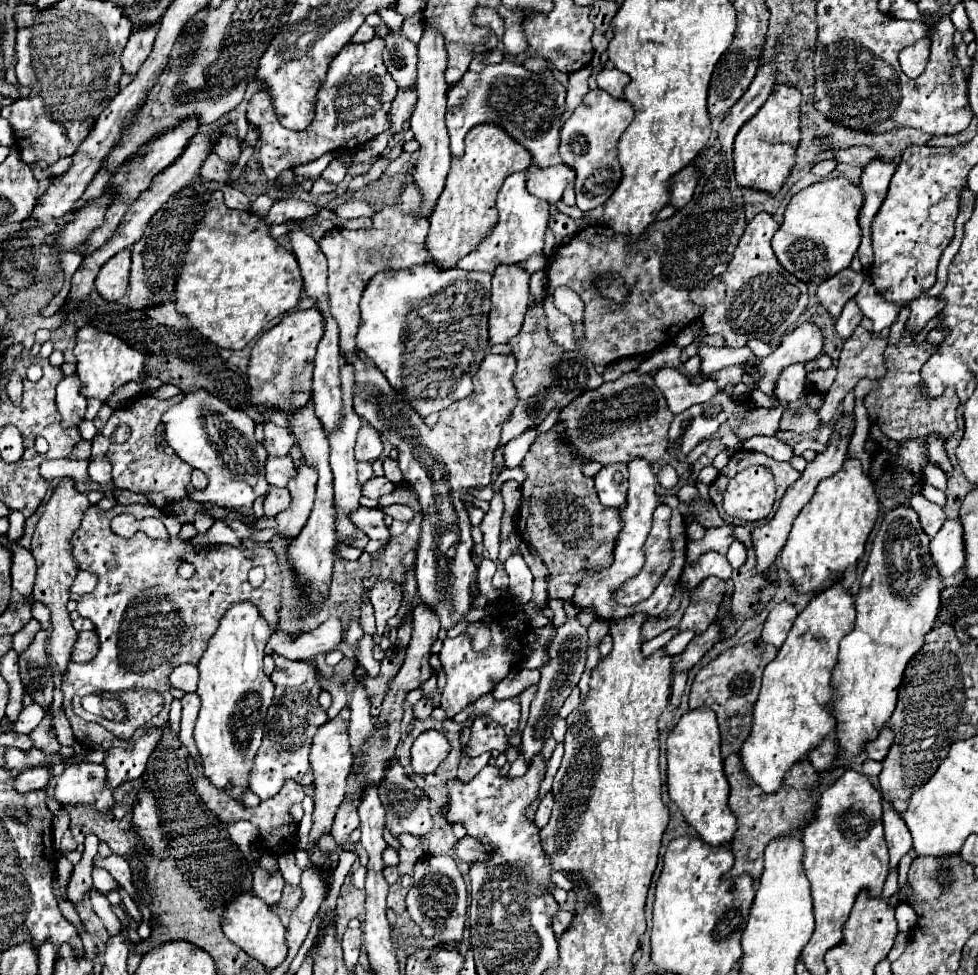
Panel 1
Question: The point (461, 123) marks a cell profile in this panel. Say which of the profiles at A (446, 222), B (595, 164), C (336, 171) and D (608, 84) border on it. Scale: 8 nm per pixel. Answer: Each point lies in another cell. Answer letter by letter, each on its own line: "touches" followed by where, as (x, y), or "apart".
A: touches (499, 128)
B: touches (559, 145)
C: apart
D: apart

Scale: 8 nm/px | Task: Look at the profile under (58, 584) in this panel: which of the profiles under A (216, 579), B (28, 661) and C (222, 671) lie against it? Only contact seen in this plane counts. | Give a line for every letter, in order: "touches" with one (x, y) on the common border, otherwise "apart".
A: touches (71, 537)
B: touches (48, 652)
C: apart

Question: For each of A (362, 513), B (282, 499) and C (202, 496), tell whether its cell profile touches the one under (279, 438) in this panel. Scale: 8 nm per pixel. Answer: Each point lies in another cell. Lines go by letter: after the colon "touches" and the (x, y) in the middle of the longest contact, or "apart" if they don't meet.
A: apart
B: apart
C: touches (265, 449)

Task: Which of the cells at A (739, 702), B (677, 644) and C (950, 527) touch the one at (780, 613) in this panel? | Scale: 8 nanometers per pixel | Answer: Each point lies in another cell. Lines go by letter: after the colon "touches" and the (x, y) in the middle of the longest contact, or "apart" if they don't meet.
A: touches (769, 644)
B: apart
C: apart

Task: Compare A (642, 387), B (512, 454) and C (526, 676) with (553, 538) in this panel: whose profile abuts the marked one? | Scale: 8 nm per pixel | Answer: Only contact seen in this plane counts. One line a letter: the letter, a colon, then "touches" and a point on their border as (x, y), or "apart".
A: touches (568, 442)
B: touches (528, 450)
C: apart

